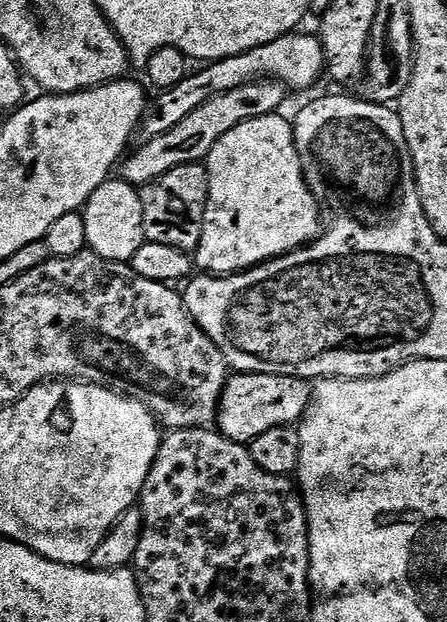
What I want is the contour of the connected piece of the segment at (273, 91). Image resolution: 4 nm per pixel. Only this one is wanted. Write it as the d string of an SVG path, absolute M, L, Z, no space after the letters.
M265 79L251 81L249 85L242 87L234 87L234 91L226 91L222 95L202 103L202 107L190 111L190 115L186 115L186 119L182 119L182 123L178 123L178 127L170 127L170 131L143 142L139 146L141 149L134 153L129 152L119 166L119 176L126 183L143 187L154 183L154 179L166 175L166 171L174 171L174 167L203 162L214 147L214 143L218 143L218 139L222 139L222 135L226 135L226 131L234 131L234 127L238 127L238 123L243 121L258 119L262 115L277 112L281 108L279 105L284 101L284 93L286 94L285 86L281 85L279 81Z

